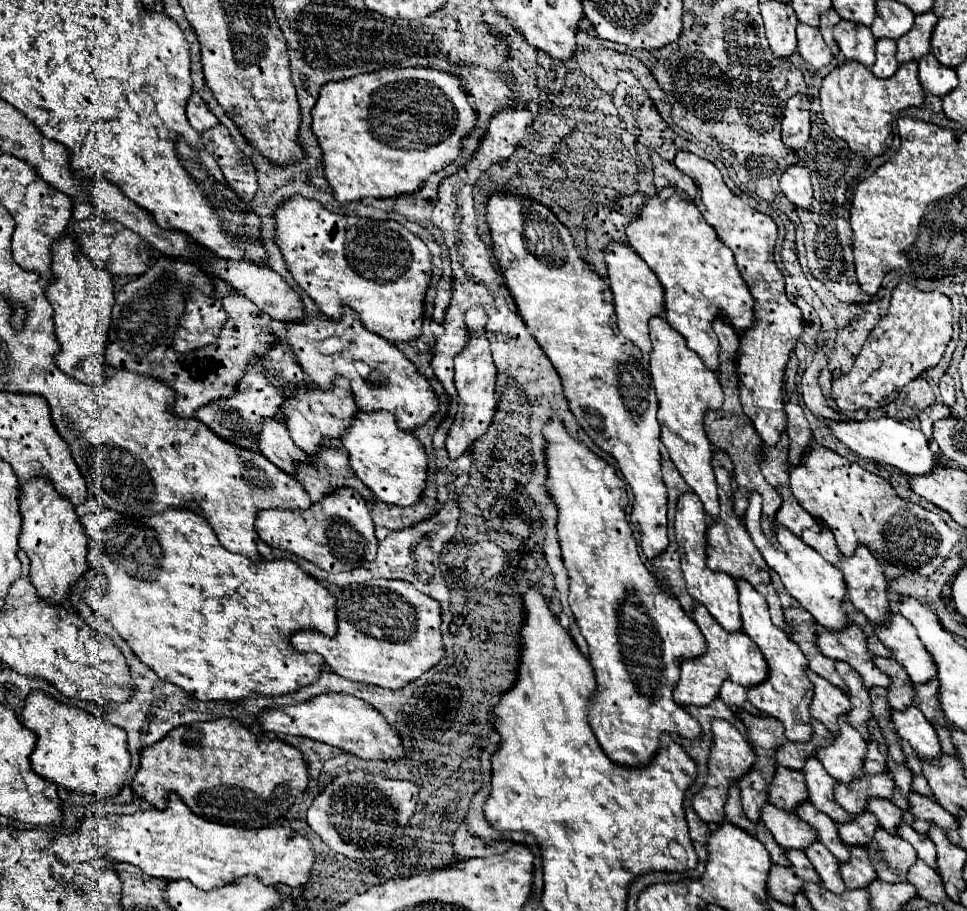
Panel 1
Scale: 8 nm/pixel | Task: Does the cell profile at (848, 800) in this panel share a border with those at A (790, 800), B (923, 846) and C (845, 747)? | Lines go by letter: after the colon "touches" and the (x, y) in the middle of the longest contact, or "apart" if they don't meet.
A: apart
B: apart
C: touches (851, 781)

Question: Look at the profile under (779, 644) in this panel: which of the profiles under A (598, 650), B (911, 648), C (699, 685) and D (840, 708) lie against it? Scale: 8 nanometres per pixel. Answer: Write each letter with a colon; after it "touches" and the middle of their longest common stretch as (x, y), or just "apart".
A: apart
B: apart
C: touches (762, 655)
D: touches (813, 693)

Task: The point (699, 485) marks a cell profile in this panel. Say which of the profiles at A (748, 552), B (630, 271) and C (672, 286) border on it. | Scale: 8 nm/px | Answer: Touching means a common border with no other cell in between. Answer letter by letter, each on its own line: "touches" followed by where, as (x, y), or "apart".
A: touches (716, 486)
B: touches (649, 331)
C: touches (688, 346)

